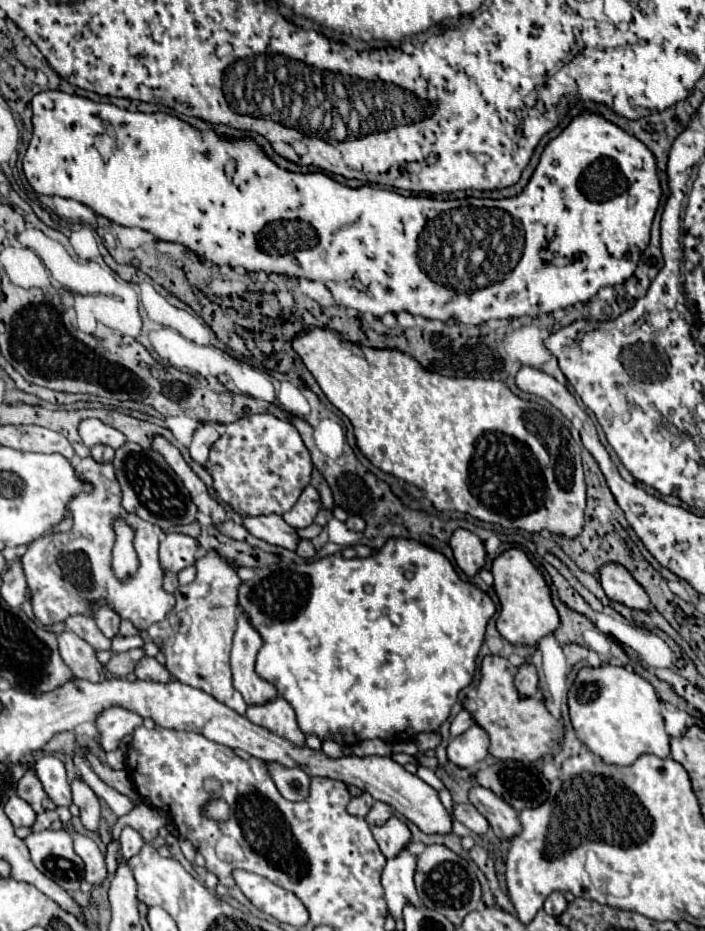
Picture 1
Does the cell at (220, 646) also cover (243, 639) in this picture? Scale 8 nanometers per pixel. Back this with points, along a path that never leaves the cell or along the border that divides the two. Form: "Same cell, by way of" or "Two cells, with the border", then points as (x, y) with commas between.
Two cells, with the border (239, 612), (237, 617), (237, 628), (233, 637), (230, 664), (234, 688), (242, 695), (244, 702), (246, 702), (246, 704), (249, 707)

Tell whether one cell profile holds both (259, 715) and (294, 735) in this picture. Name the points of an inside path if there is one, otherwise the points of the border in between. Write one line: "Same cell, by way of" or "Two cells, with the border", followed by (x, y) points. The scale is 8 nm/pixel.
Same cell, by way of (276, 712)

